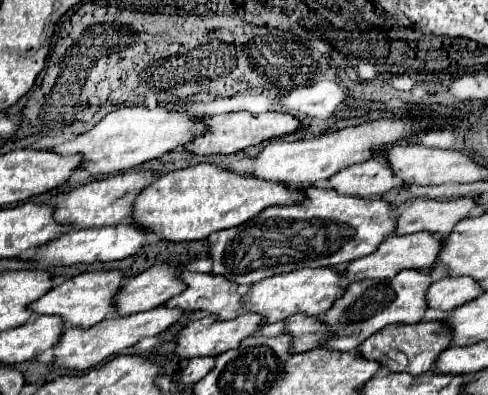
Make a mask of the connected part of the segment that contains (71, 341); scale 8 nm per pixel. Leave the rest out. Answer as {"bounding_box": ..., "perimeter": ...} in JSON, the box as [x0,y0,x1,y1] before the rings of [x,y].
{"bounding_box":[54,304,184,372],"perimeter":[[[164,304],[148,310],[148,312],[138,312],[138,314],[128,314],[128,316],[110,316],[104,322],[98,322],[96,326],[90,326],[90,330],[80,330],[76,326],[68,326],[54,348],[54,364],[58,368],[70,368],[72,372],[88,370],[96,364],[102,364],[106,358],[124,352],[126,348],[134,346],[146,336],[154,336],[164,332],[168,326],[178,322],[184,316],[184,310],[180,308],[168,308]]]}

